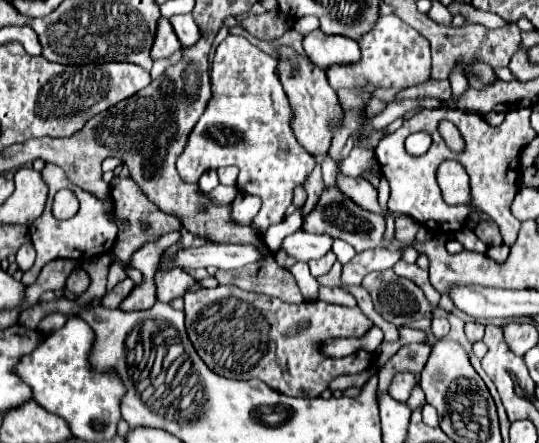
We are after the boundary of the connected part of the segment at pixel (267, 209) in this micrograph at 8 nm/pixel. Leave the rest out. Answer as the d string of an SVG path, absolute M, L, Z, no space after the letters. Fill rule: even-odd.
M229 34L212 59L212 97L208 107L190 131L188 143L176 161L178 173L188 183L196 183L212 167L240 167L240 191L262 199L262 209L252 221L254 231L260 235L272 223L284 219L294 187L302 185L316 165L314 157L292 135L292 109L276 79L276 63L274 57L262 53L244 37Z

